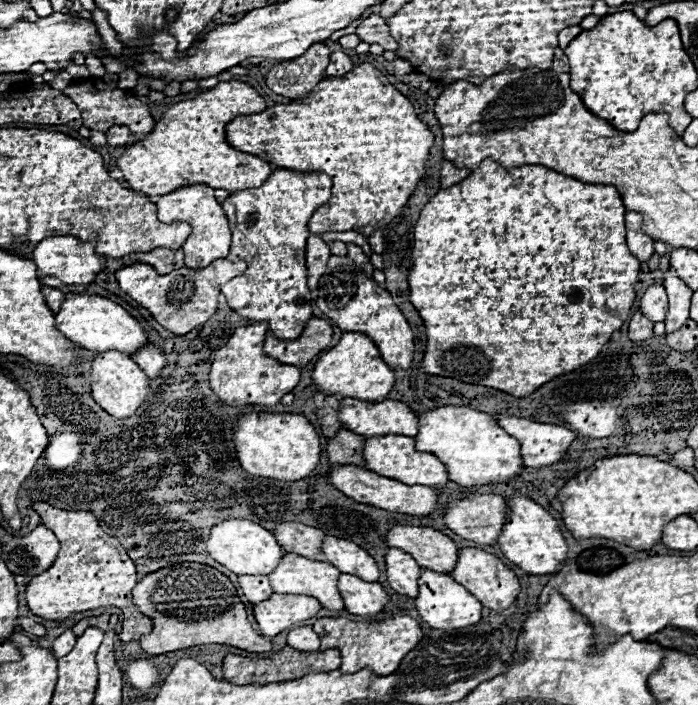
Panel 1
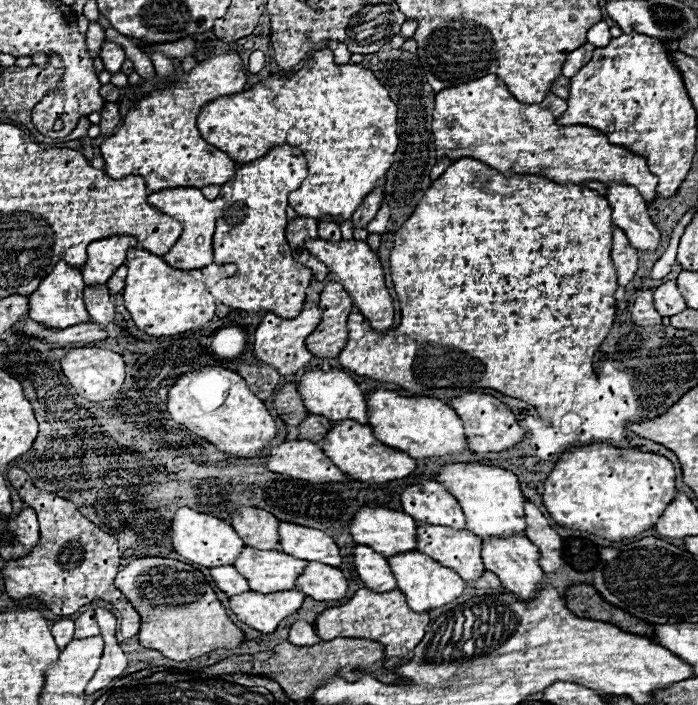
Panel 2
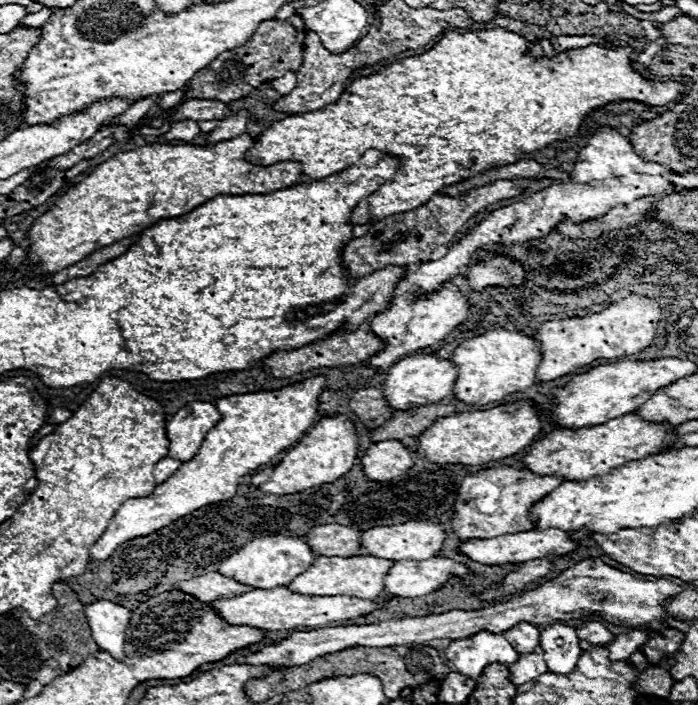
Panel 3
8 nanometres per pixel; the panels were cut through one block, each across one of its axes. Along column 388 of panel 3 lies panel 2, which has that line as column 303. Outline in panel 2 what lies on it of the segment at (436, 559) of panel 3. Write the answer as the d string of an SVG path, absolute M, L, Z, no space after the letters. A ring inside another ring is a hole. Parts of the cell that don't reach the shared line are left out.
M308 564L296 580L296 590L318 600L340 600L346 596L346 578L340 568L330 568L328 564Z

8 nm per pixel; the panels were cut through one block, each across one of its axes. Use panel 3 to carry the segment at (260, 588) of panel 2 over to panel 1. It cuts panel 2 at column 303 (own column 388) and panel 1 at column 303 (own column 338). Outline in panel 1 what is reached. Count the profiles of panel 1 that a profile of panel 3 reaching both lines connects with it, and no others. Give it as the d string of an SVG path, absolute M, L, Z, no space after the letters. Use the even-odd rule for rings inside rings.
M286 554L282 556L278 568L268 574L270 586L276 594L302 594L302 596L312 596L316 598L324 608L328 610L344 610L344 602L340 598L340 592L336 588L340 572L326 562L316 562L310 558L302 558L298 554Z

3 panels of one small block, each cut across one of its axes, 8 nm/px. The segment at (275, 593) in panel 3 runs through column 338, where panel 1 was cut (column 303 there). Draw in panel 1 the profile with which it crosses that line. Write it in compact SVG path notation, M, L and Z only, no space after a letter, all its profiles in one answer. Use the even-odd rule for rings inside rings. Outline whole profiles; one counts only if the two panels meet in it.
M270 596L254 604L254 618L264 636L274 638L300 620L316 616L322 606L310 596Z

